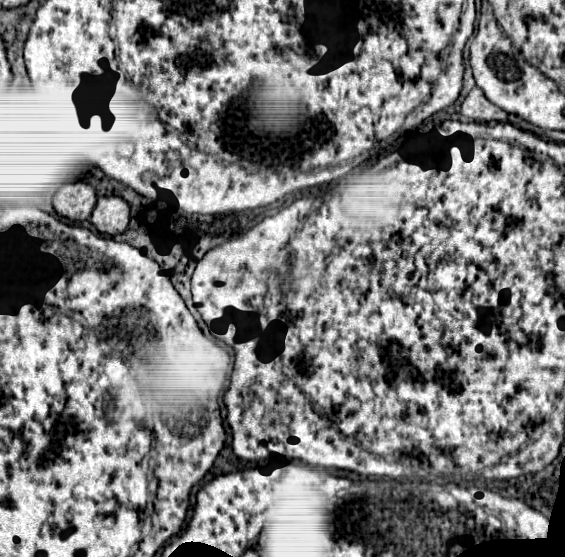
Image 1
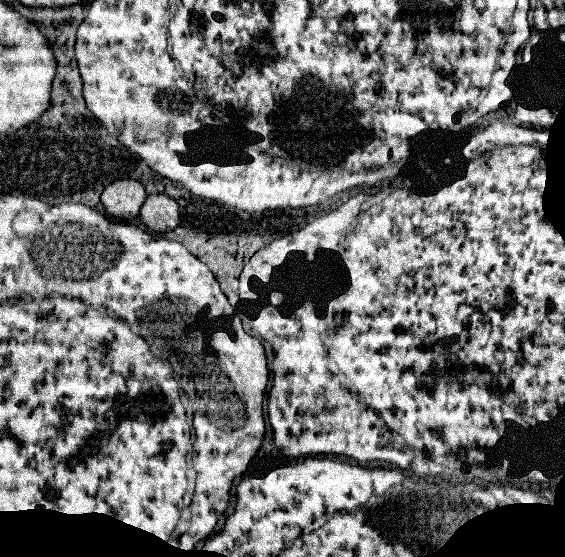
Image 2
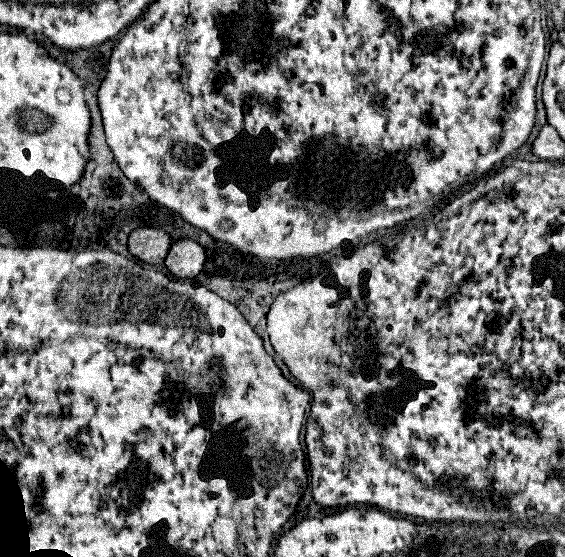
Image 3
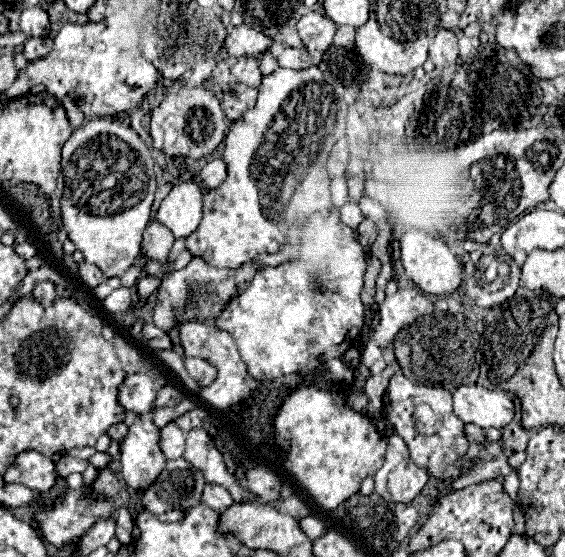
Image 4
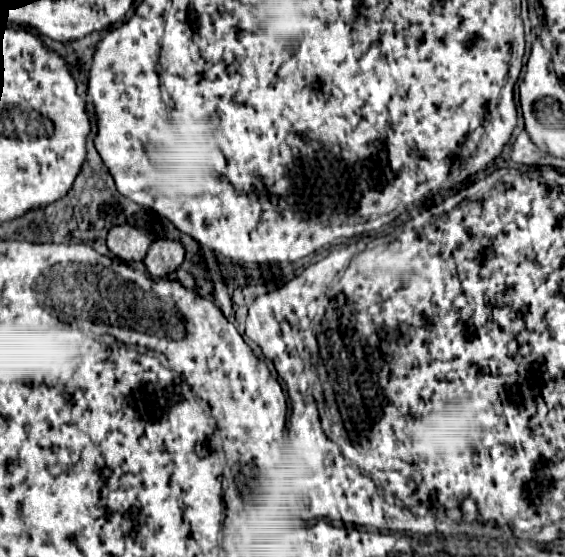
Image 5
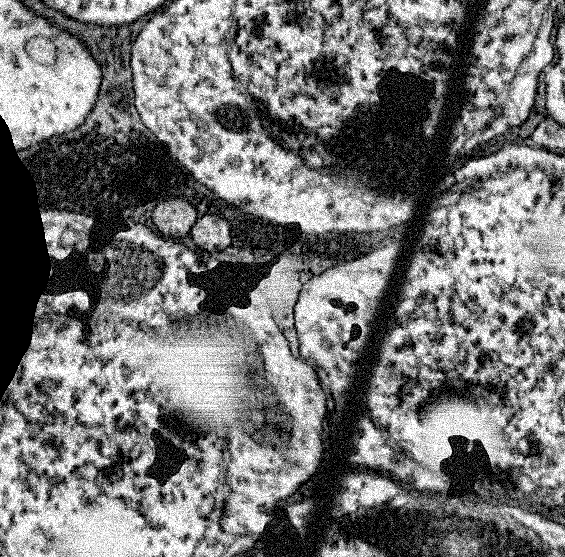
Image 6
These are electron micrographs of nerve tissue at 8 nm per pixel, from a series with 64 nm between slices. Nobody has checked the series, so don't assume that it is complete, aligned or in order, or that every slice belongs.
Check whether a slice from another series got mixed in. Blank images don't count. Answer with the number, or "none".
4

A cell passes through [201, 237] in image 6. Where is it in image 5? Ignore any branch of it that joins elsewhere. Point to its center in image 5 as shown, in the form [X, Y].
[163, 258]

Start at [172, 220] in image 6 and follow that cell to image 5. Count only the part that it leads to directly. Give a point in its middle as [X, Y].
[128, 244]

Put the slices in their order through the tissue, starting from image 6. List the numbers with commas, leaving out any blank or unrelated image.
6, 2, 1, 3, 5

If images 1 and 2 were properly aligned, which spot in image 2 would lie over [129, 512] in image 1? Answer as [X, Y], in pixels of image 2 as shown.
[173, 508]

